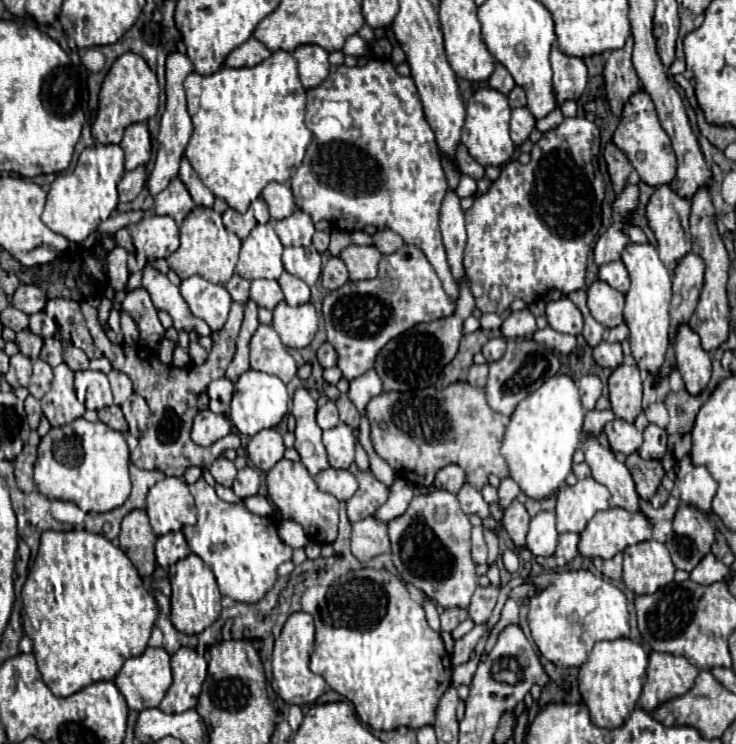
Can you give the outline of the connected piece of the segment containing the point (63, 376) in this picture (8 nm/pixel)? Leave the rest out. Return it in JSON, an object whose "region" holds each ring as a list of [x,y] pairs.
{"region":[[[60,364],[54,368],[52,388],[42,398],[42,414],[48,418],[52,428],[62,428],[84,414],[84,404],[76,400],[74,372]]]}

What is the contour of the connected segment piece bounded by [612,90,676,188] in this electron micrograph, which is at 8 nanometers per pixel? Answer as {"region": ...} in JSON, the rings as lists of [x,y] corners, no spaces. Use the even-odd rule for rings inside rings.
{"region":[[[640,90],[626,102],[620,124],[612,136],[612,142],[616,144],[618,150],[622,150],[628,156],[628,160],[632,162],[632,166],[638,172],[642,182],[646,182],[648,186],[654,186],[654,188],[672,182],[672,178],[676,174],[676,156],[674,156],[668,134],[664,132],[664,128],[658,122],[654,104],[644,90]]]}

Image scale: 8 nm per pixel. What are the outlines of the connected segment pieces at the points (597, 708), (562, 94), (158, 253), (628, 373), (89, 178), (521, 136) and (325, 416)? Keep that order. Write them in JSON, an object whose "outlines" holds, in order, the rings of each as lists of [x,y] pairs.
{"outlines":[[[[618,638],[612,642],[598,642],[588,660],[579,668],[578,688],[584,704],[590,710],[590,718],[600,728],[620,728],[630,712],[636,708],[640,690],[646,682],[648,652],[644,646],[630,638]]],[[[552,46],[550,62],[554,70],[554,92],[558,104],[562,104],[564,100],[578,100],[588,82],[588,70],[584,60],[566,56],[558,50],[558,46]]],[[[150,214],[130,228],[136,252],[146,260],[168,258],[178,248],[178,226],[170,216]]],[[[620,364],[608,378],[608,392],[616,418],[634,422],[642,412],[642,380],[638,368]]],[[[94,144],[86,148],[74,172],[60,174],[48,192],[45,208],[42,213],[42,222],[56,234],[62,234],[70,242],[84,242],[92,230],[98,228],[100,222],[104,222],[110,212],[118,206],[117,185],[124,176],[125,154],[116,144]]],[[[514,108],[510,118],[510,136],[516,146],[520,146],[524,140],[528,140],[528,134],[534,130],[534,116],[526,108]]],[[[328,400],[324,406],[318,408],[318,426],[320,426],[322,430],[326,430],[326,428],[334,428],[334,426],[338,426],[338,424],[340,424],[340,420],[338,420],[336,404]]]]}

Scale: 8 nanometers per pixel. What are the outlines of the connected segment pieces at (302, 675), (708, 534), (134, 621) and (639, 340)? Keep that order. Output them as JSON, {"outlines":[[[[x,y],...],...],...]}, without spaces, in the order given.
{"outlines":[[[[294,612],[284,628],[282,634],[274,642],[274,654],[271,657],[272,672],[274,678],[270,683],[274,692],[288,704],[296,706],[306,706],[314,704],[326,690],[326,682],[322,676],[312,674],[308,664],[310,664],[310,654],[314,652],[314,622],[312,616],[306,612]]],[[[680,506],[674,516],[672,532],[666,538],[666,548],[672,562],[680,570],[694,570],[694,566],[710,554],[714,542],[714,528],[708,518],[694,506]]],[[[86,530],[44,532],[40,538],[38,556],[30,568],[22,588],[24,612],[34,634],[34,656],[44,684],[54,696],[72,696],[88,684],[112,680],[128,658],[140,656],[146,650],[150,632],[158,618],[158,608],[152,594],[144,588],[134,564],[128,556],[100,534]]],[[[628,244],[622,252],[622,262],[630,274],[630,290],[626,294],[624,322],[630,328],[630,348],[640,370],[658,372],[664,364],[664,354],[668,350],[668,330],[670,330],[670,300],[672,300],[672,276],[658,258],[658,248],[654,244]]]]}

